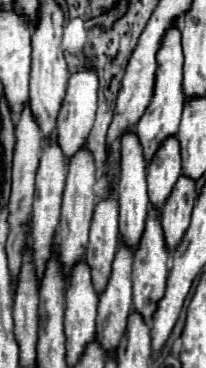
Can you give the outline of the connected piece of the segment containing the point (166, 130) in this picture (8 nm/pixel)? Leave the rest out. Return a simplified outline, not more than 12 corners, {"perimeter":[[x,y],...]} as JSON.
{"perimeter":[[180,30],[158,50],[154,98],[136,124],[150,164],[184,108]]}

